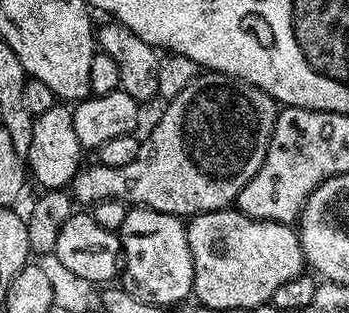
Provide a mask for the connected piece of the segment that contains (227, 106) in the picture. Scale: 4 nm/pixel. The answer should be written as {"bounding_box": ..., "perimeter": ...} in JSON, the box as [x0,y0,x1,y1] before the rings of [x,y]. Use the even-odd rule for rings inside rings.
{"bounding_box":[69,72,280,220],"perimeter":[[[203,72],[189,88],[185,88],[185,92],[170,99],[164,106],[167,107],[156,120],[151,135],[140,141],[137,156],[129,160],[129,164],[121,168],[84,165],[75,173],[69,193],[76,203],[84,202],[84,207],[90,208],[96,202],[115,198],[119,202],[126,202],[131,208],[144,206],[184,220],[190,219],[192,214],[228,209],[234,203],[241,188],[245,188],[245,184],[257,176],[257,168],[261,168],[265,152],[269,152],[269,140],[280,112],[275,99],[270,98],[261,88],[239,78]]]}

